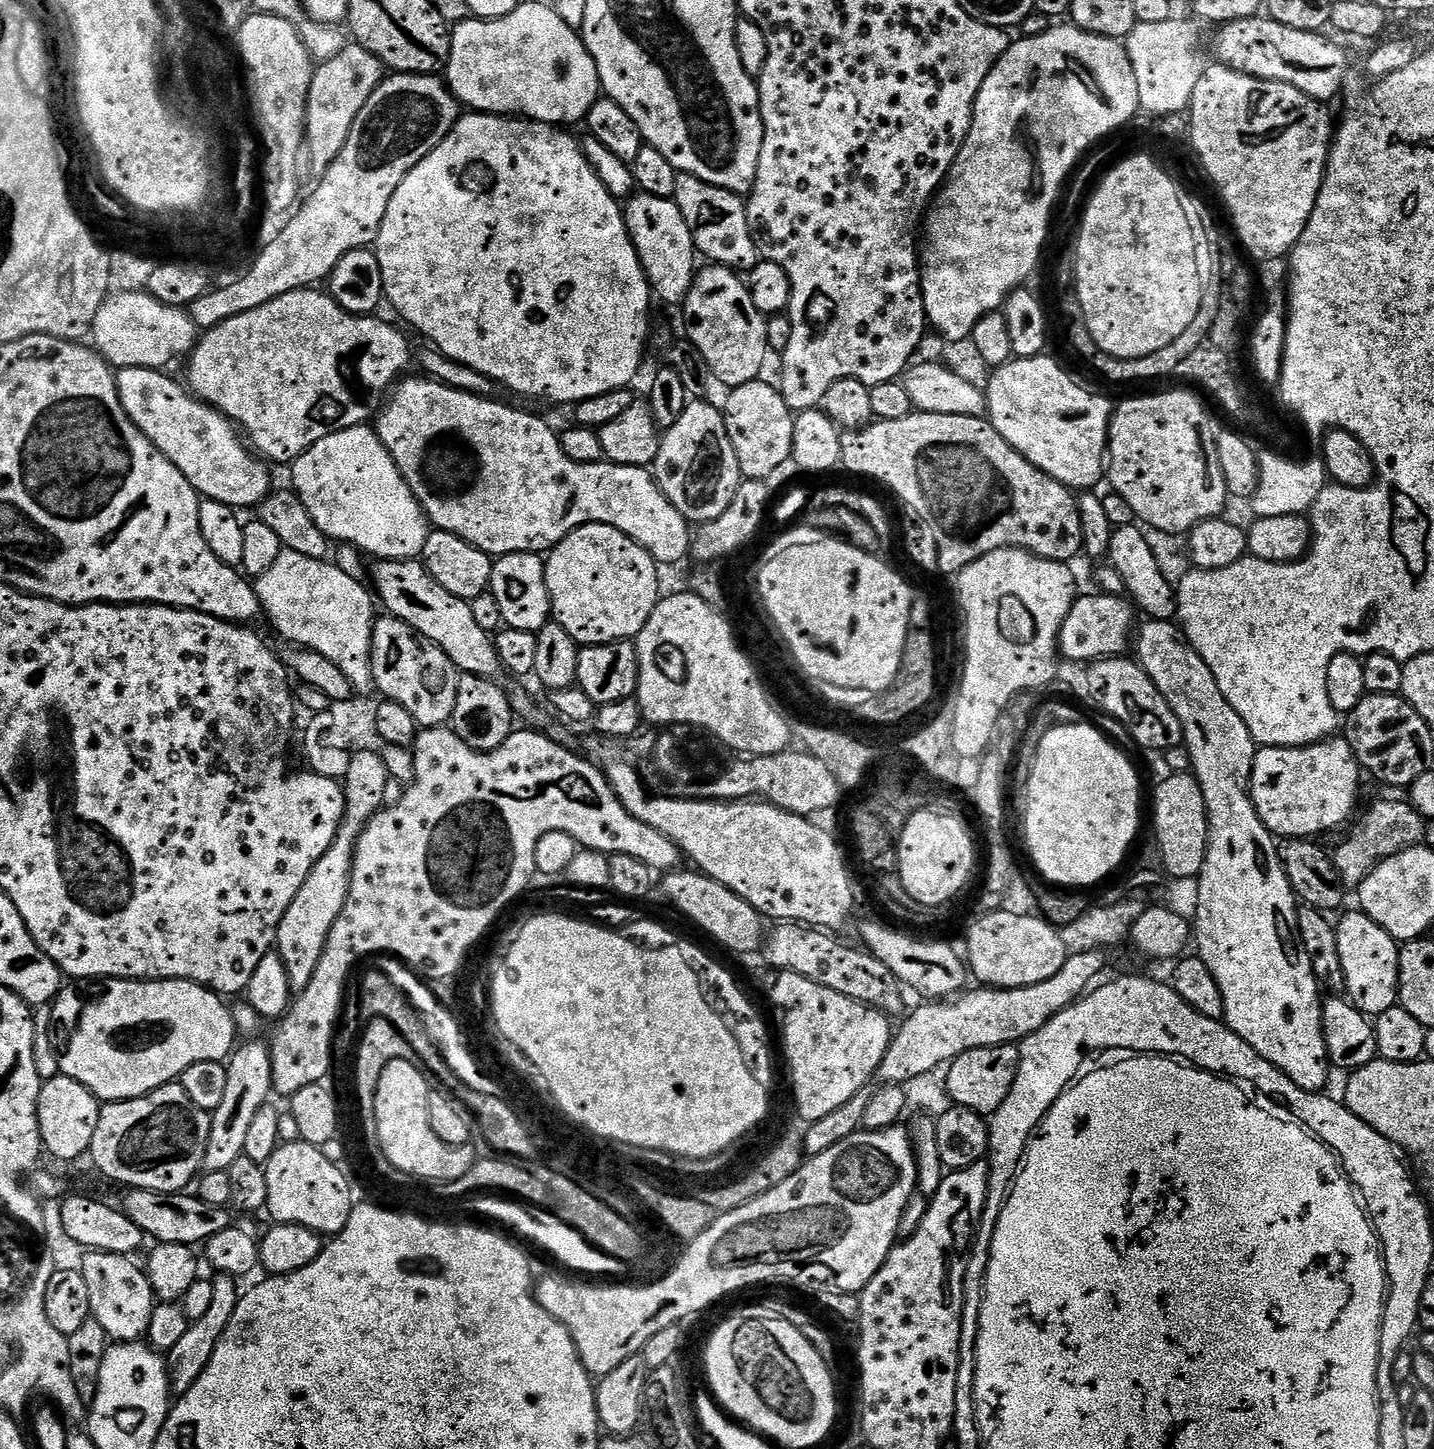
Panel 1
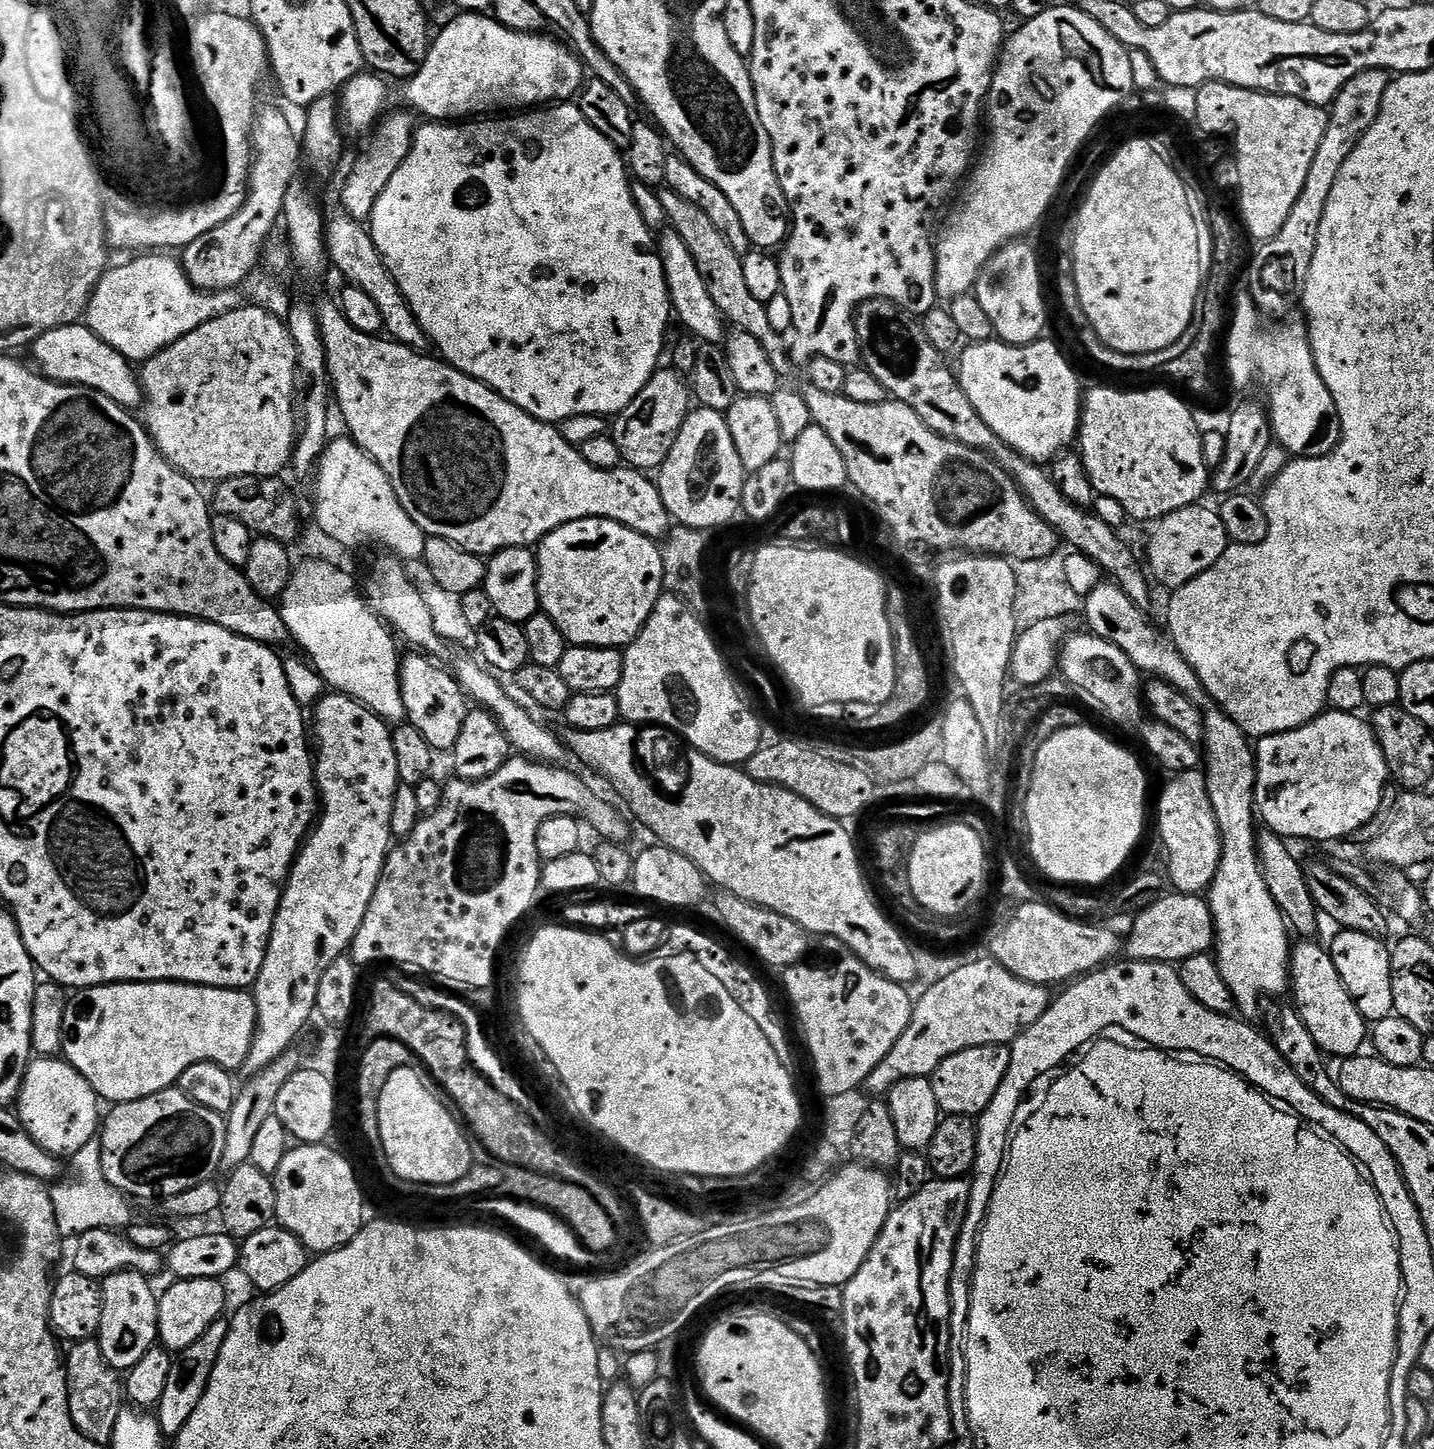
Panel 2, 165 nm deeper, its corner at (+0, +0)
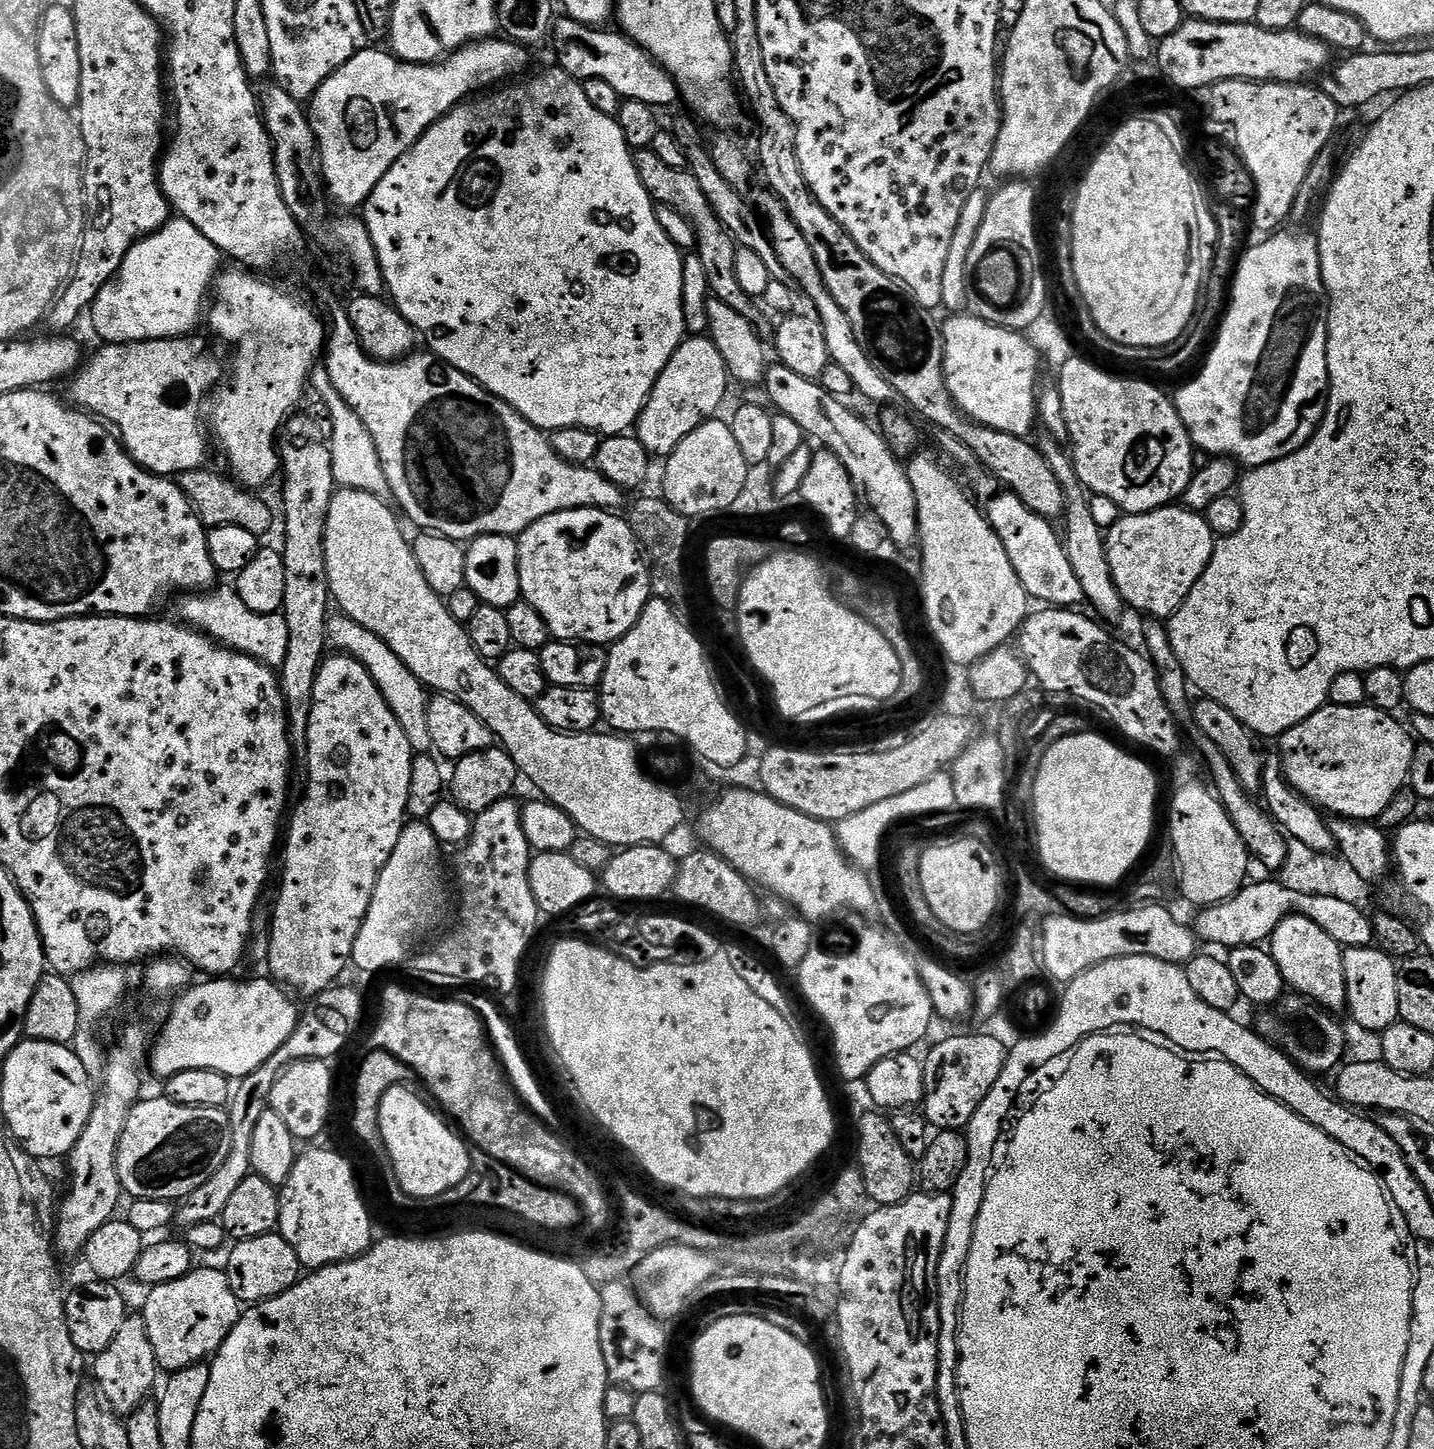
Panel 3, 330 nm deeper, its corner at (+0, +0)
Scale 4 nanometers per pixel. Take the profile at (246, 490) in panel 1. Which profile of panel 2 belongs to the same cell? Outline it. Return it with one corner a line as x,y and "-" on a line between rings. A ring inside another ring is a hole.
77,322
58,326
42,334
31,345
30,352
36,359
35,367
53,382
61,384
81,384
84,388
93,388
106,398
118,402
123,408
136,410
142,404
142,389
137,369
114,346
102,342
98,334
88,329
87,323

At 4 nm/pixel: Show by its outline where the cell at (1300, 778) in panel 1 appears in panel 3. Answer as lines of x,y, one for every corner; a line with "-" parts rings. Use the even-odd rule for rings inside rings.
1331,702
1319,708
1314,714
1310,714
1310,718
1306,718
1306,722
1302,722
1298,726
1294,726
1289,732
1285,732
1279,737
1278,752
1283,757
1284,777
1290,787
1296,792
1300,792
1312,805
1323,810
1328,814
1335,814
1337,817
1345,820
1358,820
1361,822
1375,821
1382,814
1382,810
1386,810
1386,806
1390,806
1390,802
1394,798
1394,794
1398,794
1401,788
1408,783
1408,775
1410,774
1410,762
1414,762
1414,750
1417,741
1414,739
1413,733
1407,727
1404,728
1396,721
1397,717
1390,712
1383,712
1371,706
1338,706

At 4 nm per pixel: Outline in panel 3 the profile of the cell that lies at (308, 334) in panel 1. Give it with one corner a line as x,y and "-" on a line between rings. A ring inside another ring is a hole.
181,338
179,340
143,340
142,342
134,342
133,344
109,344
105,343
104,348
100,348
92,356
92,361
81,367
79,371
71,377
72,396
71,399
75,401
81,409
87,410
91,415
99,418
101,421
107,422
118,433
124,448
134,458
134,462
139,464
148,472
153,472
156,476
163,476
165,478
179,477
182,472
189,472
195,468
205,467
208,460
208,440
210,444
210,436
206,431
206,424
200,421
200,403
204,400
204,395
208,391
211,393
213,389
221,383
220,364
216,361
214,353
208,349
208,344
204,340
192,340
196,338

